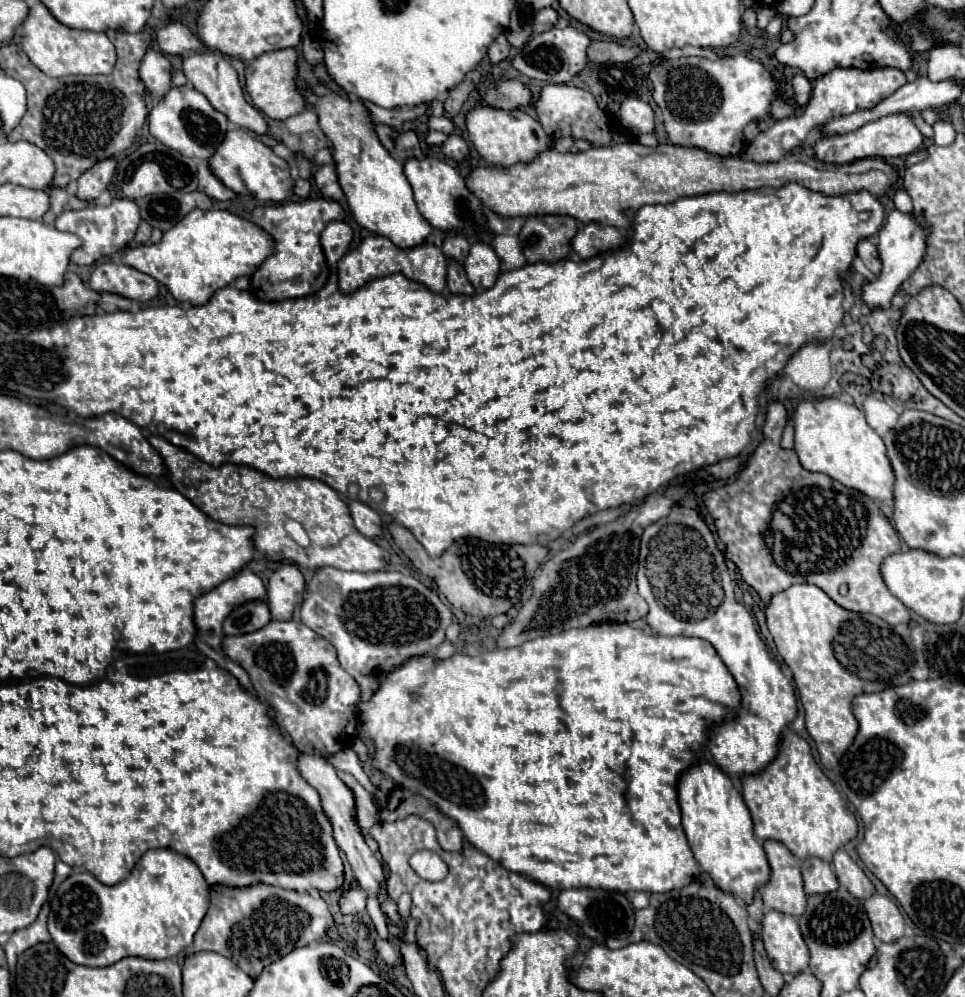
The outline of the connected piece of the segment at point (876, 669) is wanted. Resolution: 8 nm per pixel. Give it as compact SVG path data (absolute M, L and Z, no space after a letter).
M811 583L791 585L789 589L773 595L771 601L765 605L765 619L777 651L793 671L793 679L797 683L805 709L807 731L817 745L819 759L825 767L831 769L839 763L841 755L853 743L853 737L857 733L857 721L851 713L851 699L859 693L875 693L911 681L913 649L909 637L907 633L897 635L893 627L871 613L853 613L839 607L823 589Z

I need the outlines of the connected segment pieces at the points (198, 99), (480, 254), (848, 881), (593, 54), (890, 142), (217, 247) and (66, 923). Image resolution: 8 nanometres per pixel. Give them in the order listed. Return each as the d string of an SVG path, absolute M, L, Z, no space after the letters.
M189 83L183 87L173 87L163 101L155 103L149 113L149 131L151 135L161 141L165 147L185 153L185 157L197 159L211 159L217 145L225 139L227 133L227 117L209 105L203 93L197 93Z
M475 243L465 259L465 273L477 291L485 291L495 285L497 275L501 273L499 265L501 263L499 263L493 247L489 247L485 243Z
M839 849L835 853L833 869L835 869L835 875L839 879L839 885L849 889L849 893L853 893L853 897L867 899L875 893L873 883L867 879L867 875L861 871L861 867L843 849Z
M593 41L587 49L589 63L607 63L607 61L631 61L639 55L637 47L623 47L615 41Z
M899 113L899 115L887 115L881 117L877 121L871 121L867 125L863 125L857 131L845 133L845 135L833 135L833 137L821 137L815 143L815 157L819 161L825 163L853 163L857 159L865 159L865 157L883 157L883 159L891 159L891 157L907 157L913 151L917 151L923 145L923 135L921 131L911 123L909 115Z
M193 209L169 231L165 231L159 243L131 247L121 261L163 283L177 301L205 305L217 289L235 283L239 277L253 275L271 253L271 237L251 221L243 221L221 209Z
M149 849L133 867L131 875L117 885L103 885L91 873L71 873L57 889L49 913L49 933L57 949L77 965L107 967L125 957L167 959L193 943L193 937L209 909L209 885L199 867L173 849Z

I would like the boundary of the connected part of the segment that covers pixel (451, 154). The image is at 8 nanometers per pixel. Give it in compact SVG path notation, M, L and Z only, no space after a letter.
M449 135L449 139L443 143L441 151L453 161L463 161L469 155L469 145L465 143L465 139L461 135Z

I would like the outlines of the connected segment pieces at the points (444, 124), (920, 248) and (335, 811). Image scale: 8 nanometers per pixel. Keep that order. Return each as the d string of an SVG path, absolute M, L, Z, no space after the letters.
M429 117L429 129L443 131L449 135L453 131L453 123L447 117Z
M891 211L887 215L887 221L883 229L879 231L879 259L881 259L881 273L873 279L867 281L861 287L861 301L865 303L867 309L889 309L893 305L893 299L901 287L901 283L917 269L917 265L923 259L925 253L925 229L921 227L923 219L915 219L913 215L905 215L901 211Z
M299 751L297 755L297 769L301 773L301 777L319 793L321 797L321 807L325 811L325 815L329 817L329 823L333 825L333 835L335 835L335 841L339 845L339 849L345 853L351 869L353 869L353 875L357 877L357 881L361 883L361 887L369 893L369 895L377 895L377 887L379 887L379 881L383 881L383 867L379 863L379 859L371 853L371 849L367 847L365 839L361 837L361 833L357 831L355 827L355 821L351 817L351 807L355 803L355 797L353 797L353 791L335 775L335 769L329 765L329 761L321 755L309 755L309 753L303 753Z

